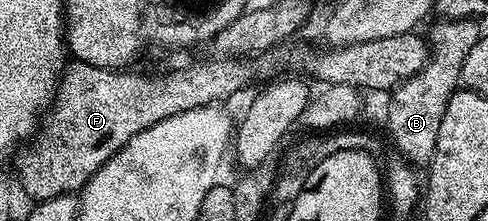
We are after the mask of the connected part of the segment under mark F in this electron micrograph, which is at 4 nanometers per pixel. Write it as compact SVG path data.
M212 57L206 63L197 63L194 67L181 67L178 71L169 71L166 75L157 75L148 79L145 75L136 75L133 69L110 69L96 67L90 63L66 62L61 78L57 81L57 94L51 104L53 116L43 123L45 132L26 149L24 155L18 154L17 179L21 187L33 198L33 201L54 199L60 195L73 195L80 192L85 183L99 168L111 158L121 147L135 137L135 133L143 133L143 129L151 129L159 121L167 117L175 117L175 113L187 113L187 109L199 109L220 104L221 99L229 99L236 91L241 91L257 75L254 60L249 57Z

